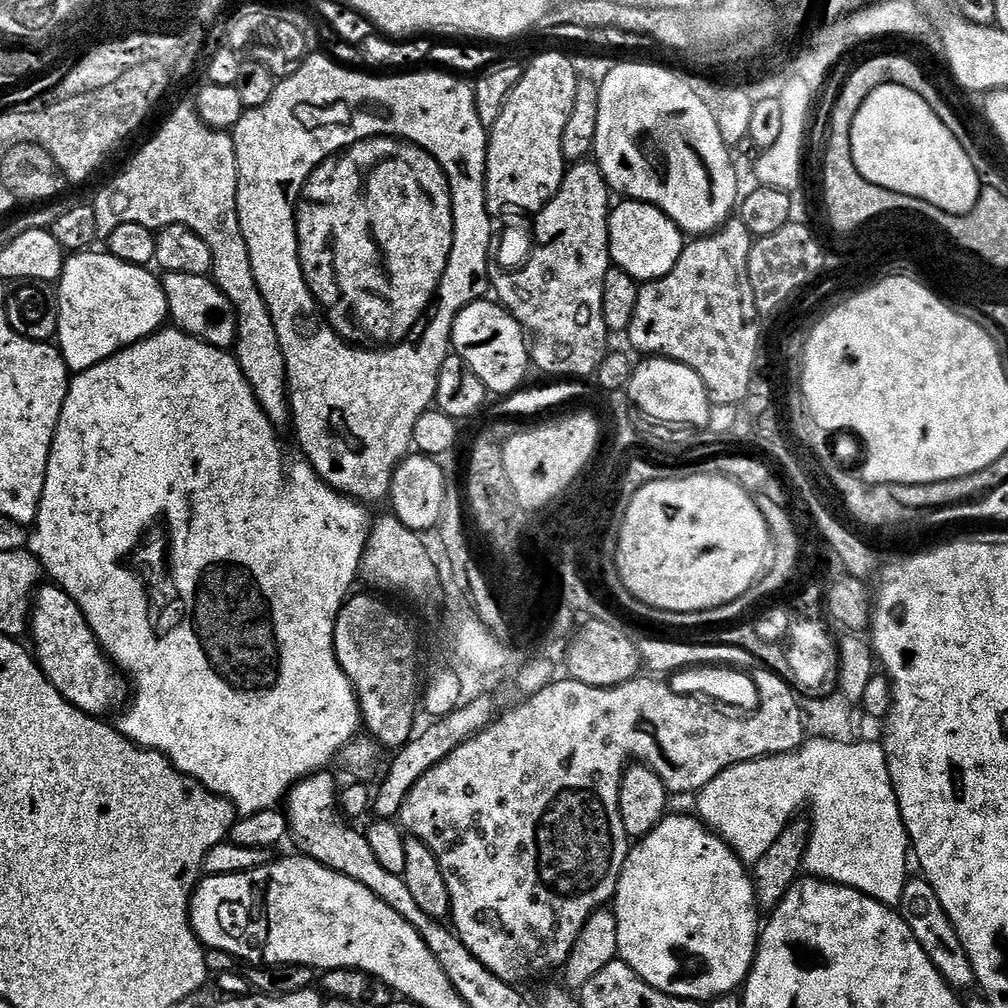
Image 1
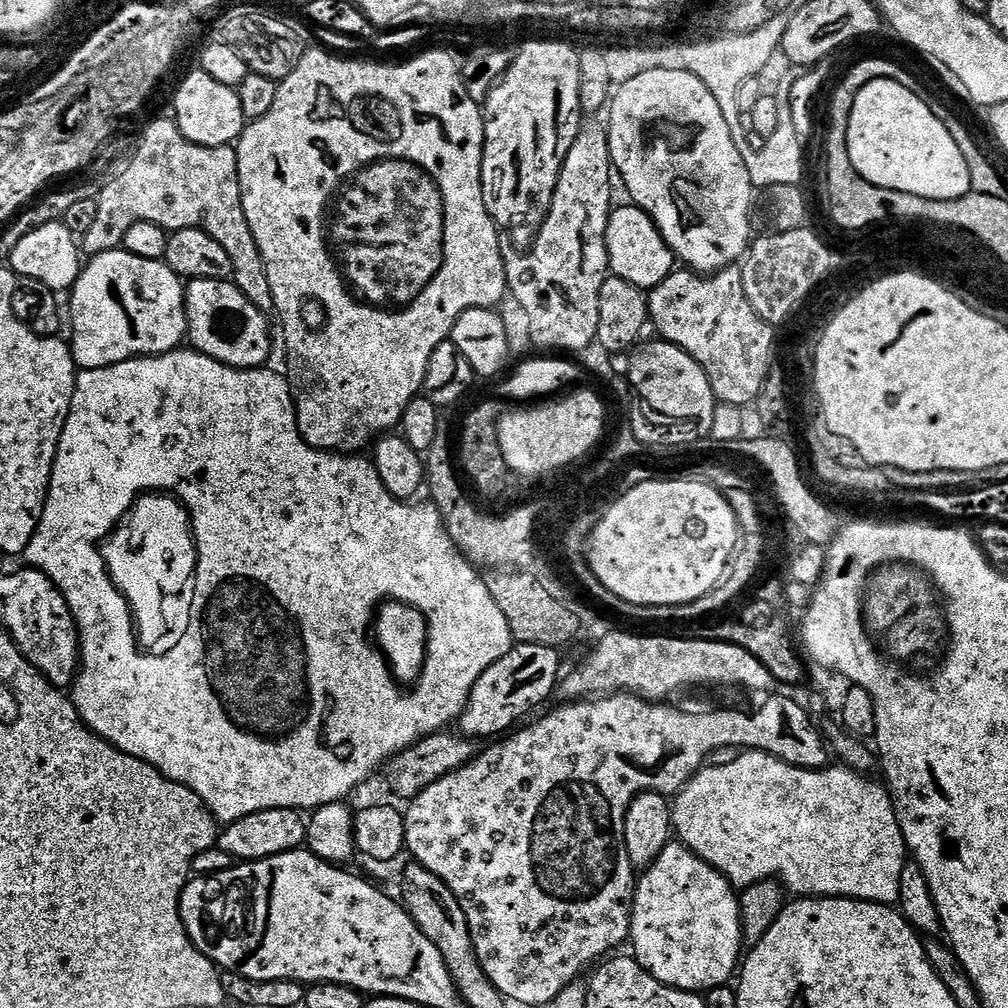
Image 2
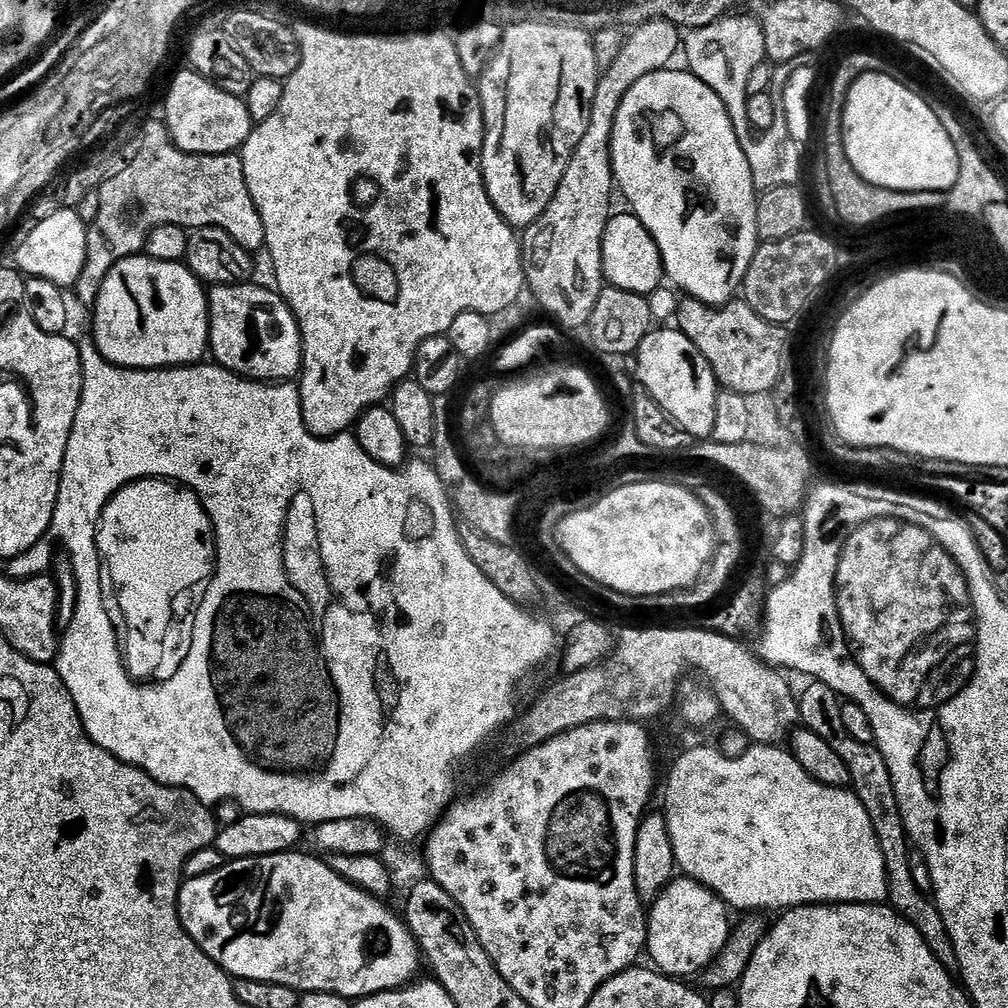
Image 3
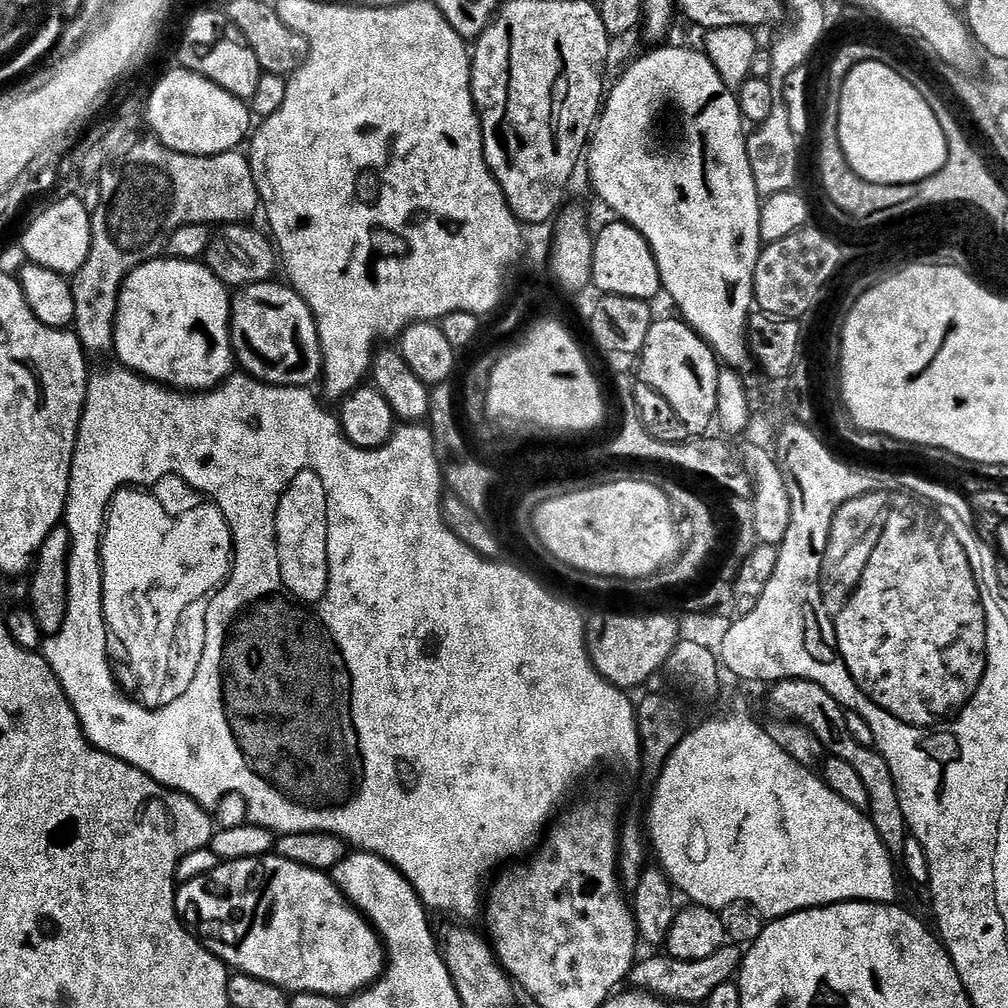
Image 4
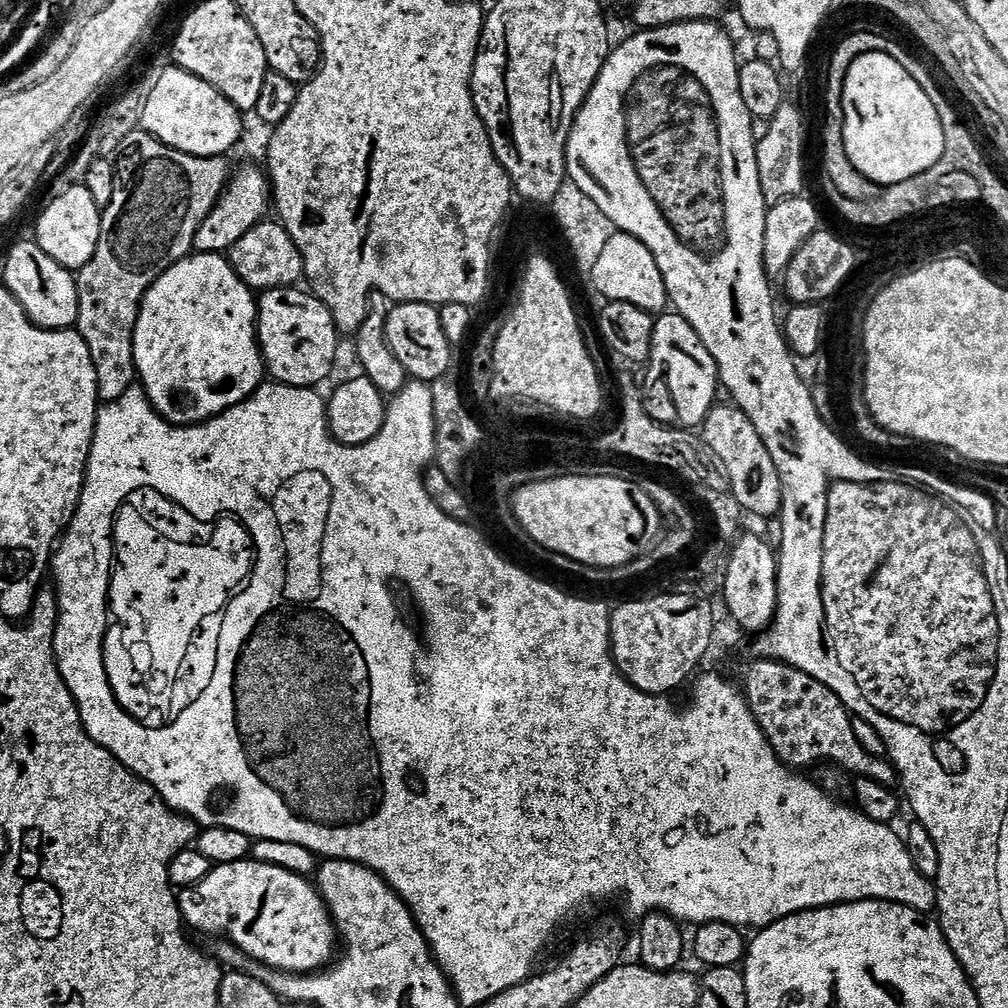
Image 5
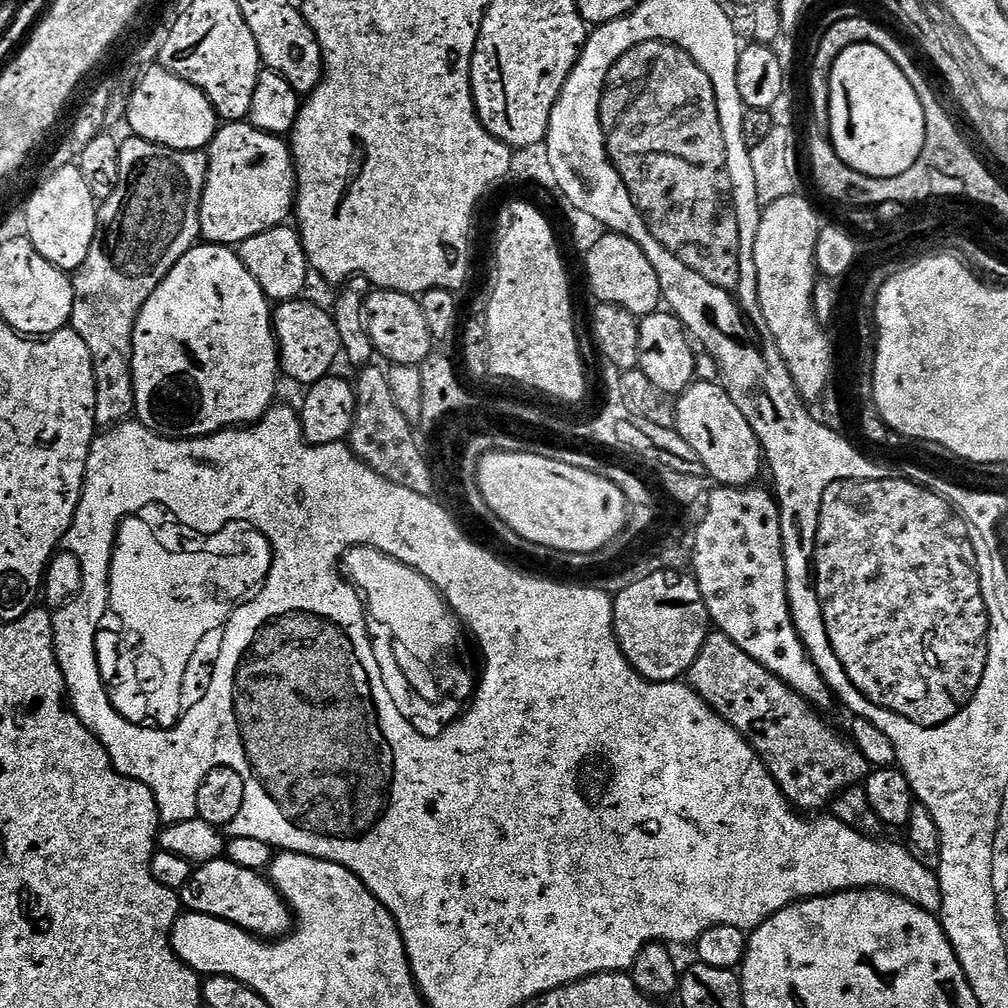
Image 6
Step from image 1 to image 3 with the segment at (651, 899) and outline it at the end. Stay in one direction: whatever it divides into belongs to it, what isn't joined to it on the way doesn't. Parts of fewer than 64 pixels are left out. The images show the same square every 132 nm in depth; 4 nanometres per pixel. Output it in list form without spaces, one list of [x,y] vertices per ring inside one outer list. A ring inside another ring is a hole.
[[[686,875],[674,878],[651,901],[646,912],[648,943],[646,956],[653,960],[655,971],[673,978],[688,978],[703,973],[710,962],[726,946],[730,931],[730,909],[719,896]]]

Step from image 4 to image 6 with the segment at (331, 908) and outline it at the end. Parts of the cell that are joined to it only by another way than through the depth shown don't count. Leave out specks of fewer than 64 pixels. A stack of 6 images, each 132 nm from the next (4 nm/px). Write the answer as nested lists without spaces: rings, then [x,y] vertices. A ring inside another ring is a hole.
[[[221,858],[209,864],[199,865],[193,871],[191,878],[186,882],[186,886],[179,889],[178,895],[181,905],[187,911],[225,920],[261,938],[279,938],[286,936],[294,927],[292,909],[280,897],[280,891],[272,885],[271,879],[260,872],[238,866],[234,861],[227,858]]]

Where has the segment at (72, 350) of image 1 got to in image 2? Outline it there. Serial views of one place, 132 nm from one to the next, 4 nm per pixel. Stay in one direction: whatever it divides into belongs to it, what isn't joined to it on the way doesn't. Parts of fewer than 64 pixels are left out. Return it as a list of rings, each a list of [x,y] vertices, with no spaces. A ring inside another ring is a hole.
[[[123,250],[91,257],[70,290],[70,347],[77,369],[105,368],[136,356],[161,356],[181,347],[188,335],[185,287],[185,281],[164,260],[138,258]]]

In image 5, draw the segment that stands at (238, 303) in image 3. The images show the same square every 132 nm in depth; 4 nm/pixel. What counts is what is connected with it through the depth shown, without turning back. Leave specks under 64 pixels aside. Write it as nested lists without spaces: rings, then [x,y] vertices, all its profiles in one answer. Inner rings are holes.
[[[293,286],[261,291],[255,305],[254,327],[267,375],[295,388],[312,388],[328,372],[333,313],[321,300]]]

